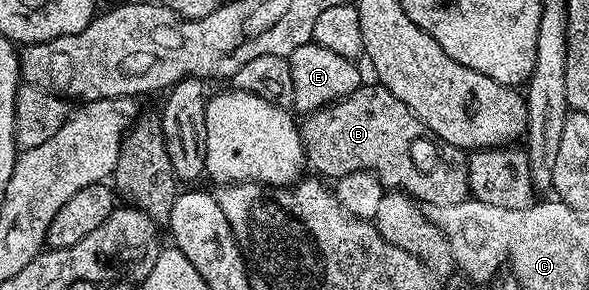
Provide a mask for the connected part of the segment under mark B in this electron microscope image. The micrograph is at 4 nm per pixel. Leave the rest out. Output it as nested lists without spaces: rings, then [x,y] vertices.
[[[380,83],[372,84],[362,84],[350,97],[342,97],[314,113],[304,114],[299,128],[308,168],[318,169],[313,171],[325,179],[336,179],[360,169],[368,170],[378,177],[386,190],[407,193],[414,201],[426,206],[454,205],[466,200],[470,196],[466,150],[439,139],[413,114],[407,103],[395,99],[395,95],[391,95],[391,91],[384,89]]]

